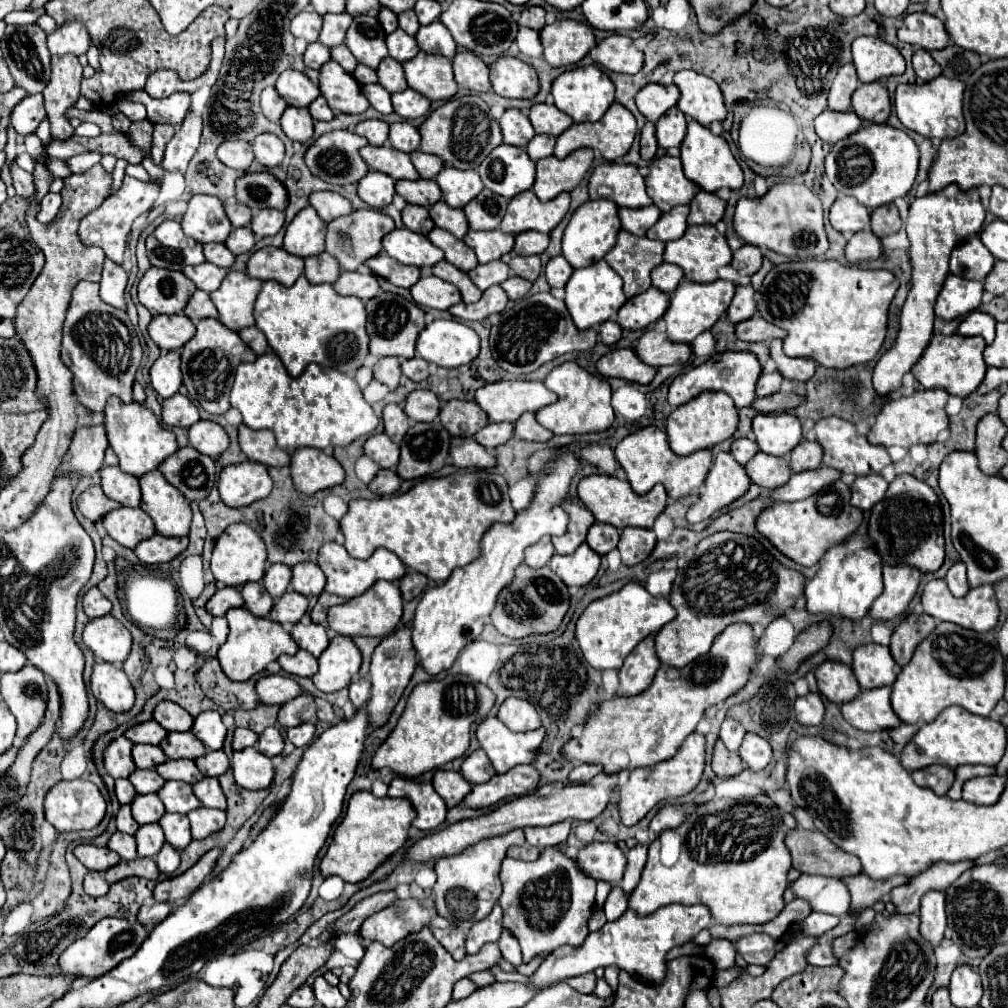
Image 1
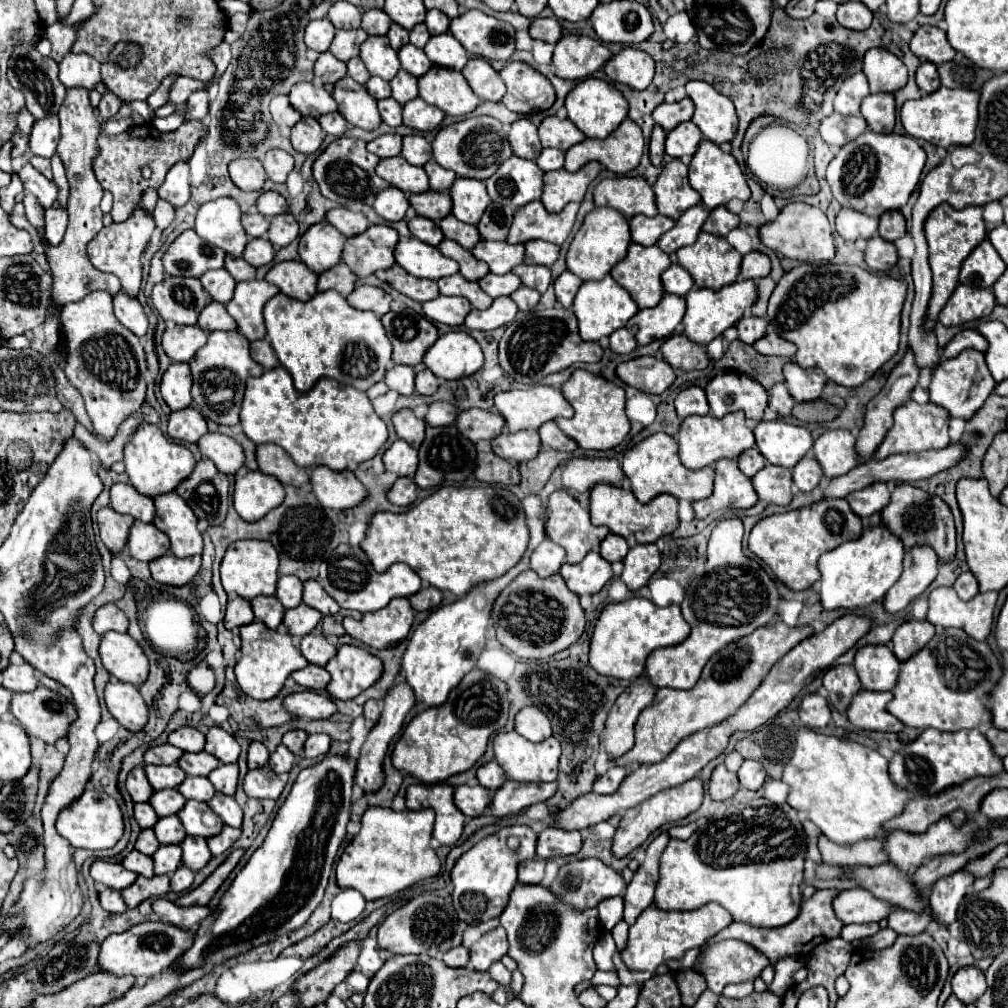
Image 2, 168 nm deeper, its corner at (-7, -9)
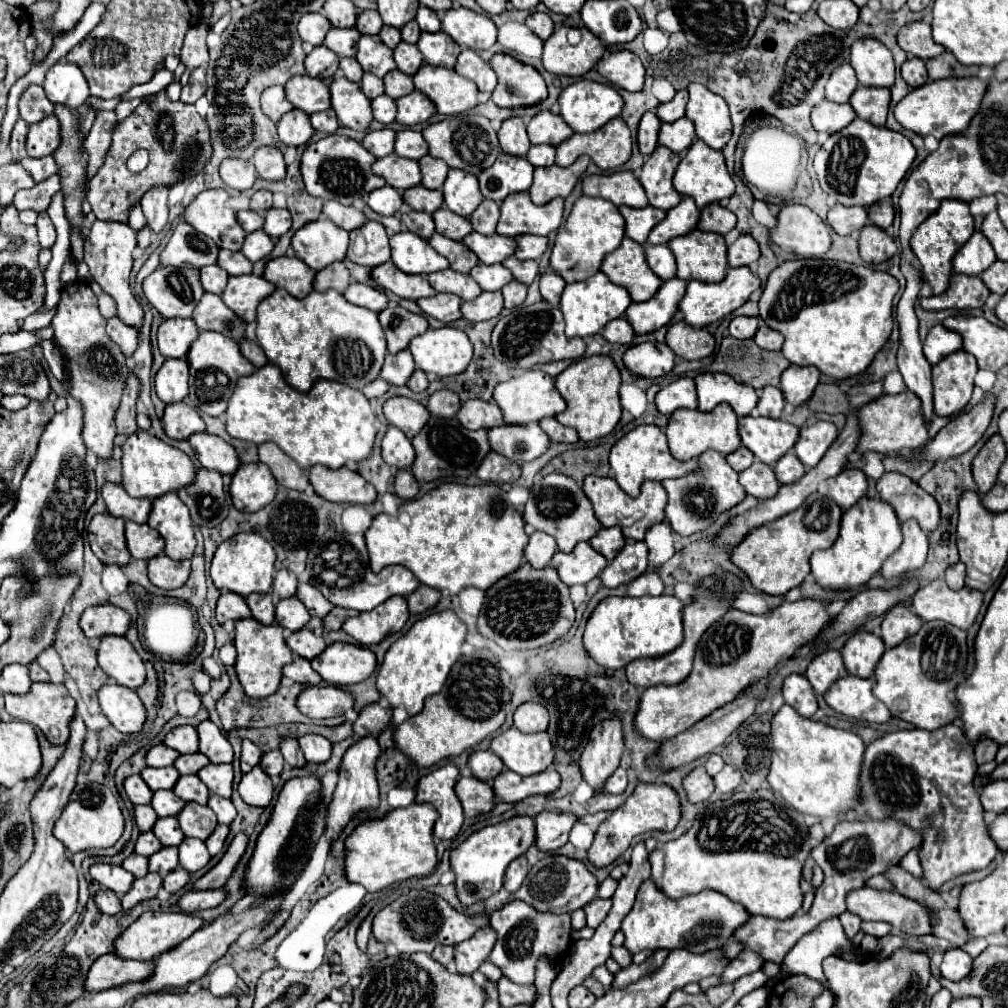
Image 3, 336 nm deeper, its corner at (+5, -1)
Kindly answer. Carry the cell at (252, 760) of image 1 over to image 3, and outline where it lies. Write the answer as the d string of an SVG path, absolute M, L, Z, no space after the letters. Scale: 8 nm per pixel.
M254 767L250 773L242 777L238 793L252 807L268 807L274 795L274 787L270 777L262 771L262 767Z

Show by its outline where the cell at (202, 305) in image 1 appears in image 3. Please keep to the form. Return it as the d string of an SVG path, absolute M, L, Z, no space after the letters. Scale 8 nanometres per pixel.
M204 293L194 309L192 319L200 331L216 331L234 339L236 343L246 339L248 323L240 319L230 307L226 307L220 295Z

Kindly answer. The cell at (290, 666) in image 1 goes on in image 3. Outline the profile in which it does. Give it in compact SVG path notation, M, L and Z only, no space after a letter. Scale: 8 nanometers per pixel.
M298 655L294 657L294 661L290 665L284 667L284 675L302 685L318 685L322 681L322 677L310 667L310 661L304 657L298 657Z

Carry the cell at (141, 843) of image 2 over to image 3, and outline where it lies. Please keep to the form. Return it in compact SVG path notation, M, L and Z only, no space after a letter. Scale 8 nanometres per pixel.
M142 833L138 837L138 843L136 843L136 853L138 855L144 855L144 857L150 857L154 855L156 851L162 849L162 843L158 841L158 837L154 837L152 833Z

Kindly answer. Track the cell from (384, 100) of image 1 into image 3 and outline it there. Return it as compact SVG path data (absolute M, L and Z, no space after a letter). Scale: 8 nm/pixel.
M380 95L372 101L374 109L374 119L380 121L382 125L390 125L396 119L396 101L390 99L388 95Z

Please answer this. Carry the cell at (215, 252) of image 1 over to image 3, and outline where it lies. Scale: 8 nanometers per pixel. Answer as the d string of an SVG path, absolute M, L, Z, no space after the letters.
M228 249L220 251L218 265L228 275L248 275L248 273L252 273L252 263L242 253L234 253L234 251L228 251Z

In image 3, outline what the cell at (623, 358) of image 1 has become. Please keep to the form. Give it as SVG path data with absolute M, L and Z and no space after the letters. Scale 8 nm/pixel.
M640 343L624 353L624 363L638 377L654 379L672 371L676 355L666 343Z

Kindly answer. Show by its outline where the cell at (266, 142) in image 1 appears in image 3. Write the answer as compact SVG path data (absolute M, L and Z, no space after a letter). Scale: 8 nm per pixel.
M260 147L254 153L254 167L258 177L266 181L282 181L286 177L286 163L276 147Z

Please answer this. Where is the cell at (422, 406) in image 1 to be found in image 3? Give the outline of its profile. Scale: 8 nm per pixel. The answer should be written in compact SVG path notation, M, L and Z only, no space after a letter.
M442 389L442 391L436 391L434 395L430 395L430 401L428 401L428 411L432 415L442 415L442 417L456 417L458 409L460 409L460 397L454 393L454 391L448 391L448 389Z

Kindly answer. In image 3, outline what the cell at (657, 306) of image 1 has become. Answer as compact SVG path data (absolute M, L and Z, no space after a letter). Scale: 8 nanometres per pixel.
M670 279L664 281L658 293L646 303L632 303L630 311L626 311L626 319L632 323L638 335L652 333L670 323L674 313L678 311L678 303L686 291L686 281Z

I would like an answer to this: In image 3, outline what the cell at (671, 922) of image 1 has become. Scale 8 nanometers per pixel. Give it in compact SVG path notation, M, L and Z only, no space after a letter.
M648 879L640 885L636 903L622 921L622 933L626 935L624 947L630 953L638 953L642 949L686 949L692 953L708 953L726 945L734 931L748 923L748 919L750 913L740 903L730 901L726 895L714 889L704 889L698 895L670 899L658 891L652 879Z

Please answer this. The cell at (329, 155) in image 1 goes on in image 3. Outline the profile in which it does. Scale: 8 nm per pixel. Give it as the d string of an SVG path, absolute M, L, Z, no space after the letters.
M328 135L316 143L310 143L300 161L300 173L306 185L306 191L312 197L320 197L324 201L340 201L342 205L352 205L356 201L364 201L374 189L384 187L386 181L370 171L376 157L366 151L358 141L342 135Z

